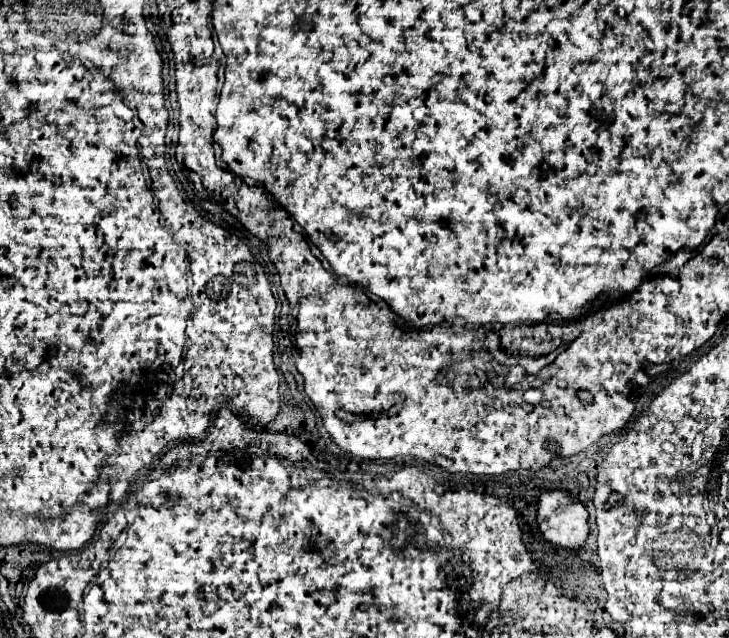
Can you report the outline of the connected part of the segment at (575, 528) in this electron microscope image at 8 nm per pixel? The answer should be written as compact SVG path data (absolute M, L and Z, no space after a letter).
M563 490L543 492L537 504L537 522L545 540L565 550L581 550L589 536L585 506Z

